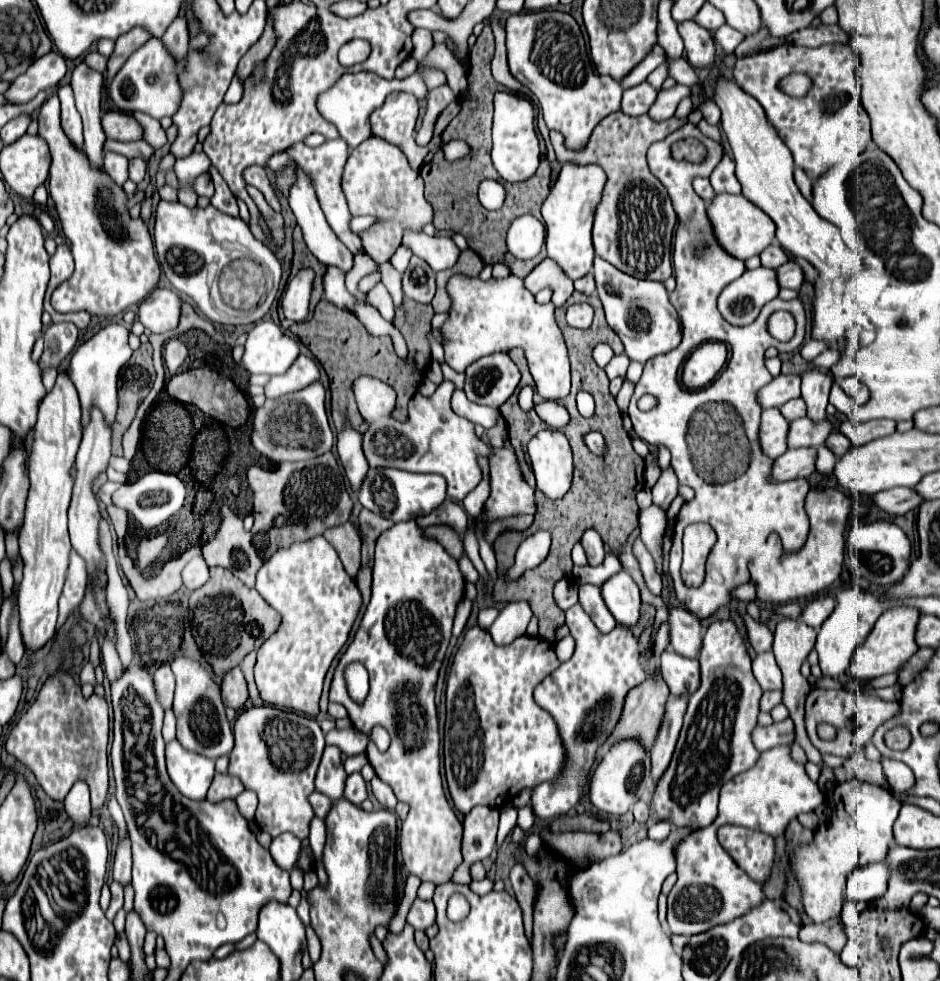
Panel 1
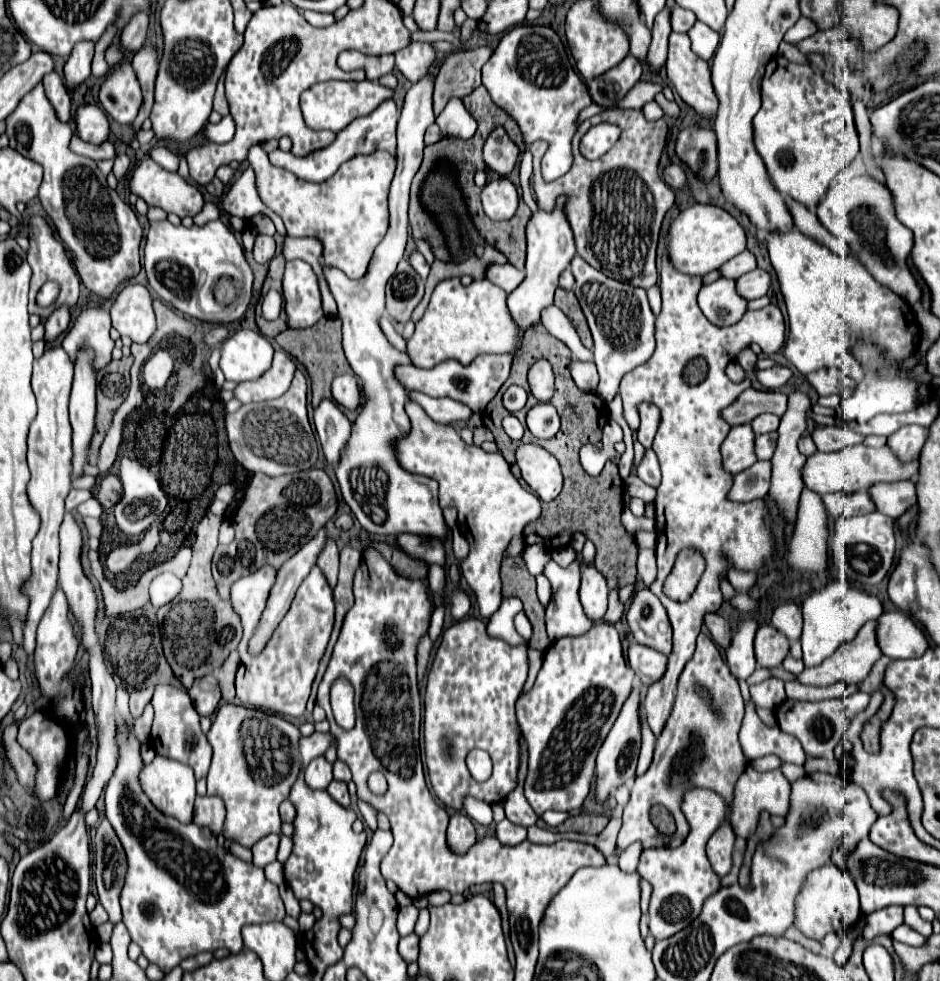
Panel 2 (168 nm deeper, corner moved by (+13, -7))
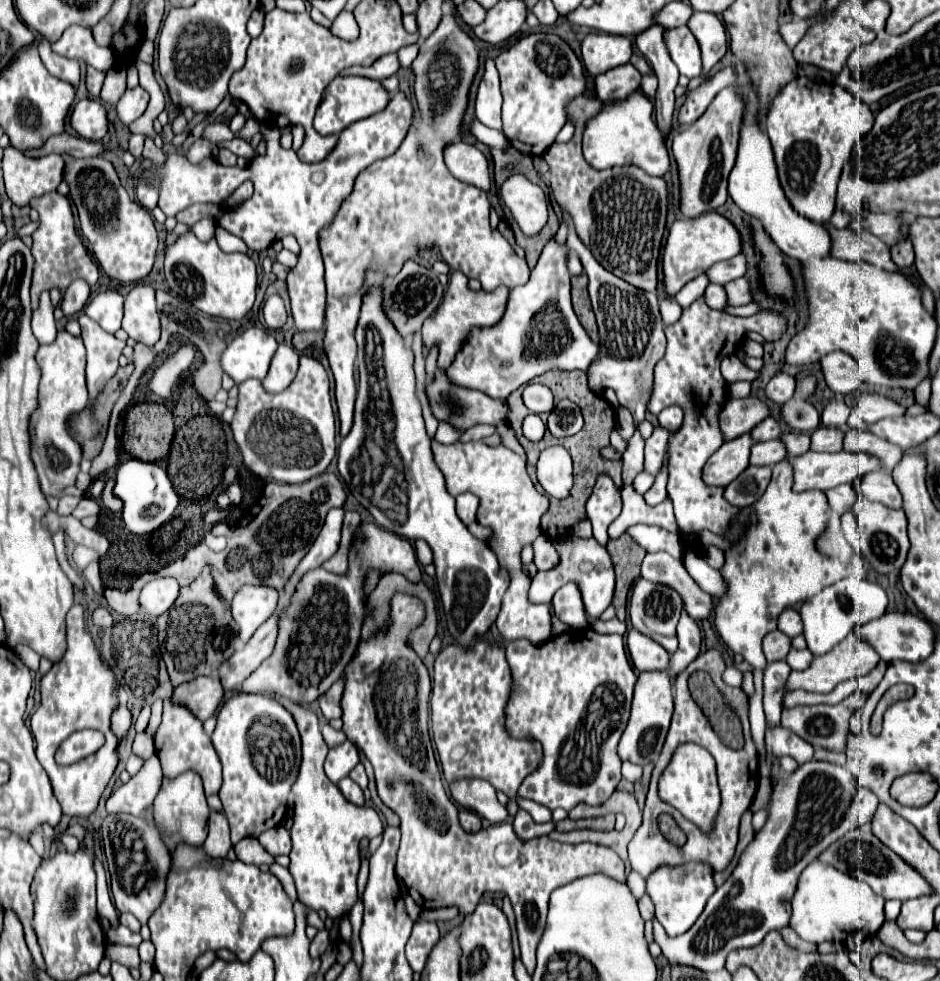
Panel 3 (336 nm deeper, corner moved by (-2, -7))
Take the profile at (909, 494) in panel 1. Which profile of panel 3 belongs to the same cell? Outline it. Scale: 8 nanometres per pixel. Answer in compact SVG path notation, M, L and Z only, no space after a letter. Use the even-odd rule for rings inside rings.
M840 485L840 487L826 491L826 497L828 497L832 511L842 515L846 511L852 511L852 507L856 503L856 489L852 485Z

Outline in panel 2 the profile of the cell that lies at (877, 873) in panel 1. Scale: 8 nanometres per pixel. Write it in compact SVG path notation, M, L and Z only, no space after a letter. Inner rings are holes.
M823 865L817 867L813 871L807 873L805 883L801 887L801 891L797 893L795 899L795 927L809 939L823 939L823 935L831 933L831 931L849 931L851 927L855 927L855 923L861 919L861 905L859 905L859 895L857 895L857 887L851 879L849 873L843 873L839 867L835 865Z

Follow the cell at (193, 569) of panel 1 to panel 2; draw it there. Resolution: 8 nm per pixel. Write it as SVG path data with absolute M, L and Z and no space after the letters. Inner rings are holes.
M161 573L151 581L149 587L149 603L159 609L167 605L173 597L177 597L181 591L181 579L175 577L173 573Z

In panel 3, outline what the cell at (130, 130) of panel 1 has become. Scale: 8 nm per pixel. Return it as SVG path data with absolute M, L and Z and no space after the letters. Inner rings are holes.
M98 99L78 101L72 109L72 127L80 137L100 141L108 133L108 113Z

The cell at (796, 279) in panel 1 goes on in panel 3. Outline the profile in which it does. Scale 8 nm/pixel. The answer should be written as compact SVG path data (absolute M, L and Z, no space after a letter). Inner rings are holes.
M746 277L734 279L732 283L726 283L724 287L726 287L726 293L728 293L730 305L746 305L754 299L752 289L750 289L750 279L746 279Z

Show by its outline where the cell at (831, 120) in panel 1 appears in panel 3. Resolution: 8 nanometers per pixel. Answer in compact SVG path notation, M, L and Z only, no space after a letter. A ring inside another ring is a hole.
M796 77L772 99L766 131L772 141L784 193L800 215L816 223L826 223L832 217L840 171L850 159L856 139L866 135L872 123L874 115L870 107L836 83Z

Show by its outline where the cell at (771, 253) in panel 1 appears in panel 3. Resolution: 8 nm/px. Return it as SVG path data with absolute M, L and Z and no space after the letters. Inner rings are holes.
M736 255L734 259L728 259L728 261L720 261L716 265L712 265L708 269L708 277L712 283L718 283L718 285L724 285L724 283L730 283L732 279L738 279L738 277L744 277L748 271L748 261L746 261L746 255Z

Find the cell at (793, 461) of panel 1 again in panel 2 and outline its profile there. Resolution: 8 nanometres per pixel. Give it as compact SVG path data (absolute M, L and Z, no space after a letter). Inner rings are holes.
M757 461L749 469L733 475L733 485L727 493L729 501L747 503L763 499L769 489L769 461Z

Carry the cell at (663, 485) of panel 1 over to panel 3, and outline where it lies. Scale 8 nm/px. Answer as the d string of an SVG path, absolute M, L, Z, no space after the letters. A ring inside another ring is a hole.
M654 427L652 437L646 441L646 459L644 459L644 471L650 475L658 475L662 465L664 465L664 457L666 457L666 441L668 441L668 431L664 431L662 427Z

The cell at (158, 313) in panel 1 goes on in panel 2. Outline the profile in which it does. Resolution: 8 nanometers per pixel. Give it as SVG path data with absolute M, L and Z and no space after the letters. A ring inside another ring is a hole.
M129 283L115 297L109 309L113 327L133 343L147 343L155 331L151 293L145 285Z

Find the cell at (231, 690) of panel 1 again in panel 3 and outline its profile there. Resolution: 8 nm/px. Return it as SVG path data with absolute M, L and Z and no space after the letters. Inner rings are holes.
M196 677L174 689L174 701L184 703L198 719L212 717L224 697L224 687L218 677Z

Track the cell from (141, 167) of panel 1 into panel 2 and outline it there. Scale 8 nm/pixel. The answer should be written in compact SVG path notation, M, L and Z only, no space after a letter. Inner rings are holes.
M119 153L119 155L115 157L115 167L113 167L115 177L121 179L121 177L127 173L127 169L129 169L129 157L127 157L125 153Z

